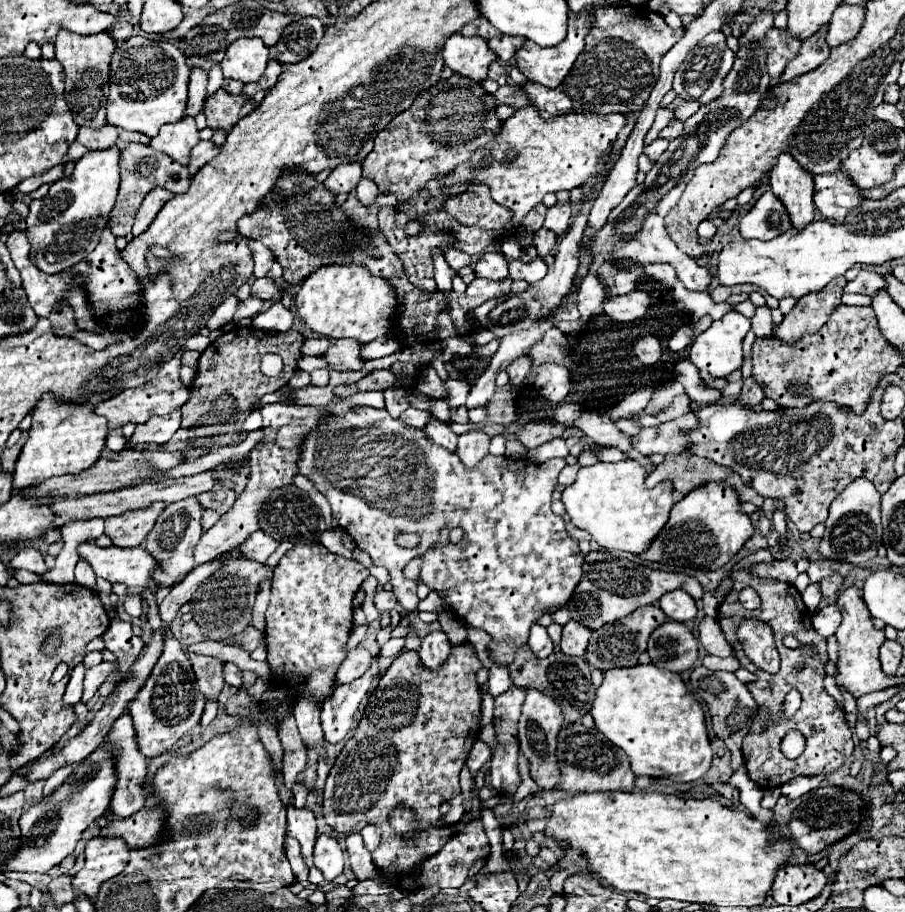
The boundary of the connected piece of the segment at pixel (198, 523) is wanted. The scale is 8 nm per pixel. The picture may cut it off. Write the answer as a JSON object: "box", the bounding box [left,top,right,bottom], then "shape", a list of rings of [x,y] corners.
{"box":[144,497,204,585],"shape":[[[186,497],[182,501],[170,503],[158,517],[154,529],[148,533],[144,547],[156,559],[160,559],[162,569],[156,571],[156,585],[174,585],[180,579],[184,579],[184,573],[188,573],[194,567],[194,547],[200,541],[202,535],[202,515],[204,507],[198,503],[196,497]]]}

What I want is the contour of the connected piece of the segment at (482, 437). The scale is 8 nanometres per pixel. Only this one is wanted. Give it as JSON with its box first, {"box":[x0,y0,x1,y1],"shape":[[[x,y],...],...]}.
{"box":[456,431,490,469],"shape":[[[468,431],[458,437],[458,449],[456,455],[464,463],[466,469],[474,469],[488,453],[490,437],[482,431]]]}

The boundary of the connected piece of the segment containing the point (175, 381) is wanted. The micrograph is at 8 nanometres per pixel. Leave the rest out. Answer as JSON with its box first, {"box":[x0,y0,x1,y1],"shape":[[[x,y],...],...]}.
{"box":[94,349,190,429],"shape":[[[180,349],[168,363],[164,363],[164,367],[160,369],[160,373],[148,381],[144,387],[136,387],[136,389],[128,389],[128,391],[122,391],[120,395],[104,401],[104,403],[98,403],[94,413],[96,415],[104,415],[108,419],[108,429],[118,429],[122,425],[126,425],[128,421],[132,423],[144,423],[148,421],[152,415],[166,415],[178,407],[182,407],[188,397],[190,397],[190,391],[188,387],[182,385],[180,381],[180,375],[178,375],[178,369],[182,367],[180,365],[180,357],[182,357],[184,349]]]}

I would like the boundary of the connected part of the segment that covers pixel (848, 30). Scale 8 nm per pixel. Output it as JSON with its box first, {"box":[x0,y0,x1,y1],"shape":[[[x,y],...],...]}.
{"box":[826,5,866,47],"shape":[[[840,5],[832,15],[832,23],[828,25],[826,43],[830,47],[838,47],[842,43],[852,41],[862,29],[864,19],[866,13],[862,5]]]}

